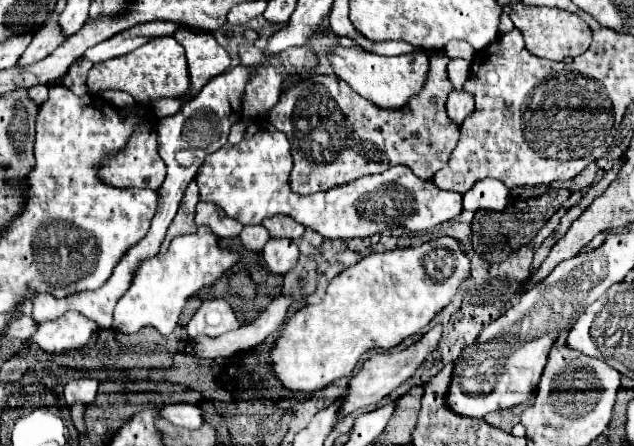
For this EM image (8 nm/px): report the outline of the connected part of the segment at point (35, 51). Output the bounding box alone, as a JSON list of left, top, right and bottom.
[17,17,63,67]

